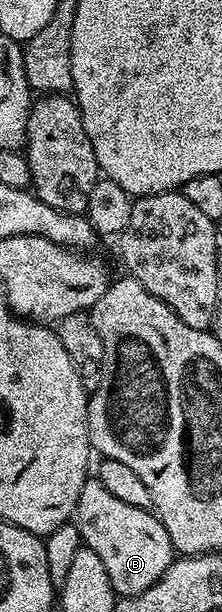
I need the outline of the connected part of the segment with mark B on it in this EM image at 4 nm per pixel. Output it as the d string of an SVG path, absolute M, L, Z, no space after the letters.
M96 477L86 478L79 493L75 522L81 542L92 549L103 561L107 577L111 577L114 596L138 595L155 585L167 573L175 552L167 529L152 510L127 505L112 493L107 493Z

